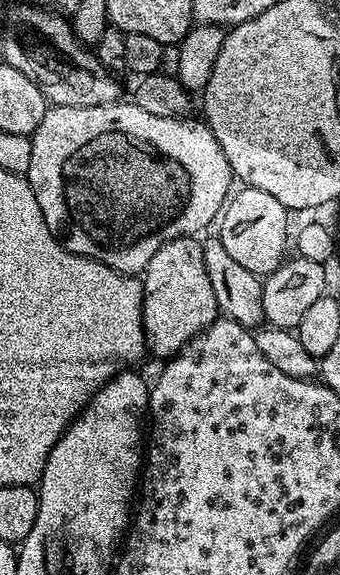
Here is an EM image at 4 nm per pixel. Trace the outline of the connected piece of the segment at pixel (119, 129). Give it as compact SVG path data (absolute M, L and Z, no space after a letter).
M118 101L107 105L87 105L86 107L50 106L45 112L43 121L39 121L39 129L31 136L31 169L28 173L29 184L35 193L35 201L39 201L39 209L43 213L43 221L47 221L47 229L60 241L72 255L82 255L88 259L99 261L121 275L140 276L146 265L155 257L159 245L169 243L173 239L193 237L209 222L220 216L227 200L230 198L229 182L234 182L235 176L229 169L229 162L213 135L204 122L195 123L191 117L172 119L171 117L155 117L155 113L147 113L136 101Z

